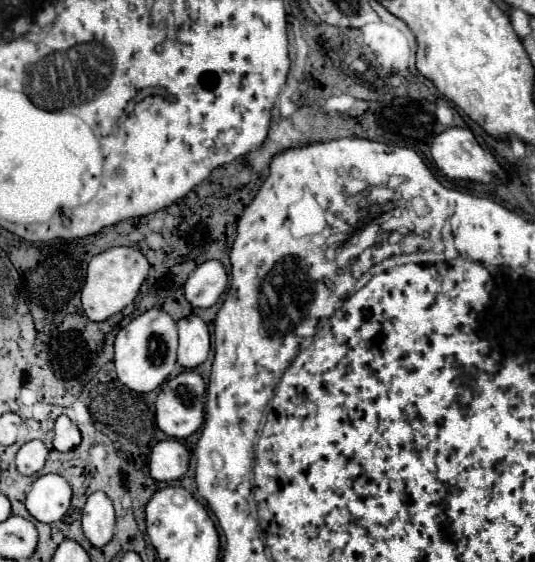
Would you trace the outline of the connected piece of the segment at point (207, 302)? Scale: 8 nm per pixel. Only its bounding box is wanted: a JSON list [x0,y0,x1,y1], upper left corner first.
[184,260,228,308]

